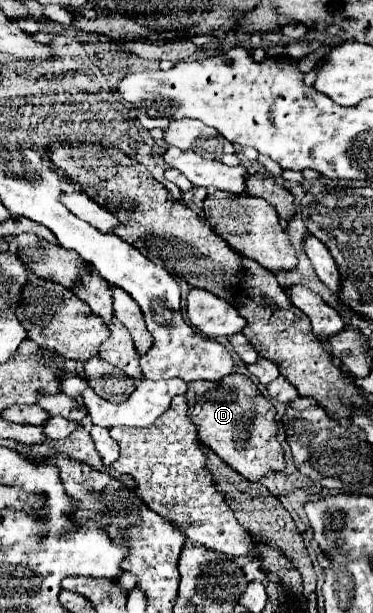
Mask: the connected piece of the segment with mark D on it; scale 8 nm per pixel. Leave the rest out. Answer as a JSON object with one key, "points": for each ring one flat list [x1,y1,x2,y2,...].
{"points":[[230,374,220,382,190,382,186,400,188,418,196,424,200,442,246,480,260,482,268,472,284,470,284,452,276,438,276,408,248,376]]}

